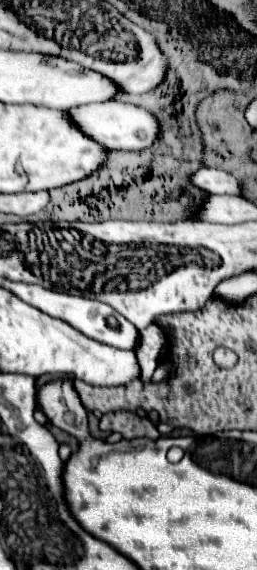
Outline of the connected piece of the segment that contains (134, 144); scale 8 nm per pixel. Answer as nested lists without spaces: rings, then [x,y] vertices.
[[[110,101],[110,103],[92,103],[86,107],[78,107],[76,111],[68,111],[72,119],[90,135],[92,139],[98,139],[98,143],[110,147],[110,149],[126,149],[126,151],[142,151],[152,147],[160,137],[160,121],[158,117],[142,107],[136,107],[132,103],[122,101]]]

